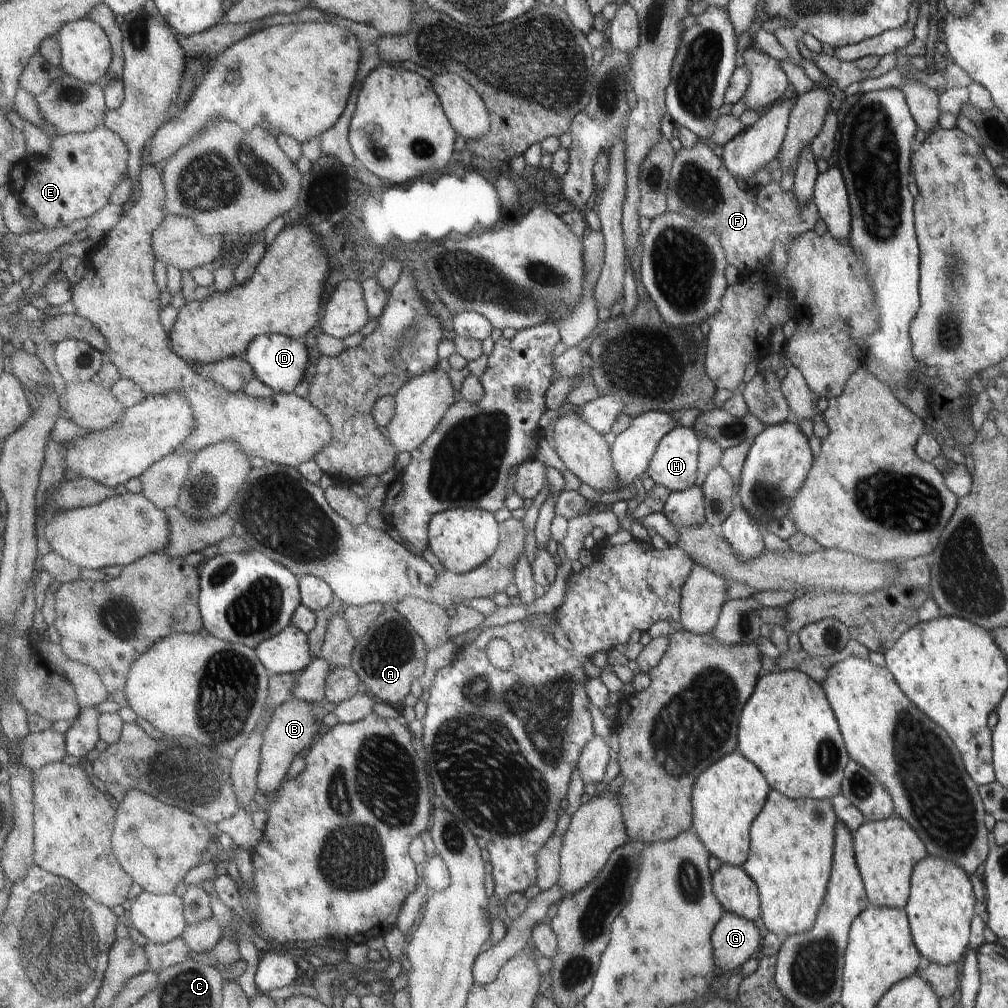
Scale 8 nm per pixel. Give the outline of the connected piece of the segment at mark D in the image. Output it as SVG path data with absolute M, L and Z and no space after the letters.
M269 334L256 338L244 358L254 366L258 379L270 386L274 392L292 394L298 388L298 384L304 381L304 374L310 362L310 352L304 340L289 335Z

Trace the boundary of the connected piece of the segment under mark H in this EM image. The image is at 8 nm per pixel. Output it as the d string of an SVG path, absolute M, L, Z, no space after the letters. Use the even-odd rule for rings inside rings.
M677 426L662 439L648 476L672 492L686 492L696 484L700 454L701 442L694 427Z

